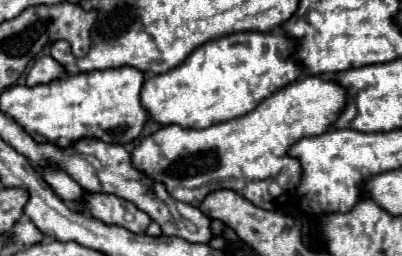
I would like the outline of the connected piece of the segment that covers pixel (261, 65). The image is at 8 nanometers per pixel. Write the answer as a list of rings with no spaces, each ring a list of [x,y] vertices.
[[[240,32],[240,34],[224,36],[220,40],[206,42],[204,46],[196,48],[174,70],[148,76],[140,92],[140,102],[148,112],[148,116],[162,126],[178,124],[182,128],[208,128],[216,122],[244,116],[252,112],[264,98],[292,84],[298,78],[302,68],[292,60],[292,50],[294,50],[294,42],[282,32]]]

